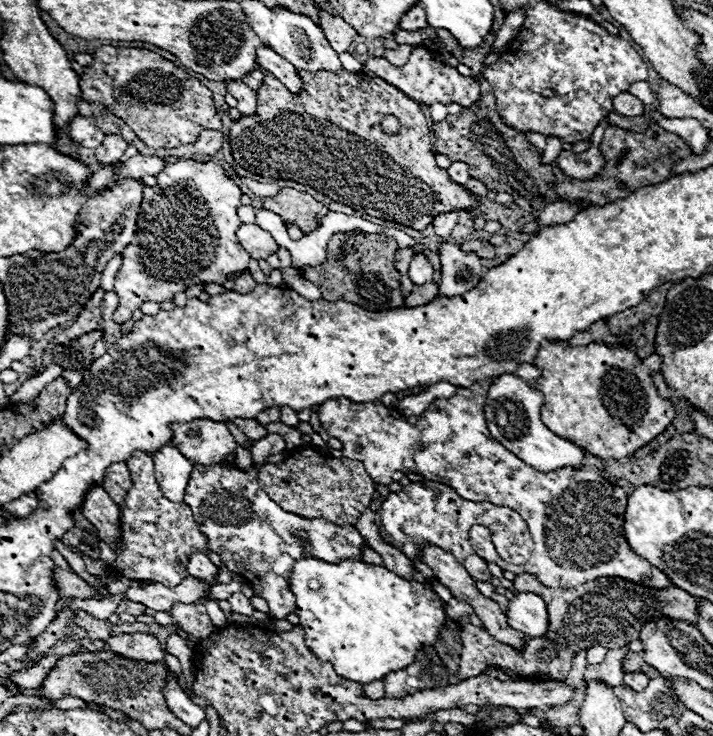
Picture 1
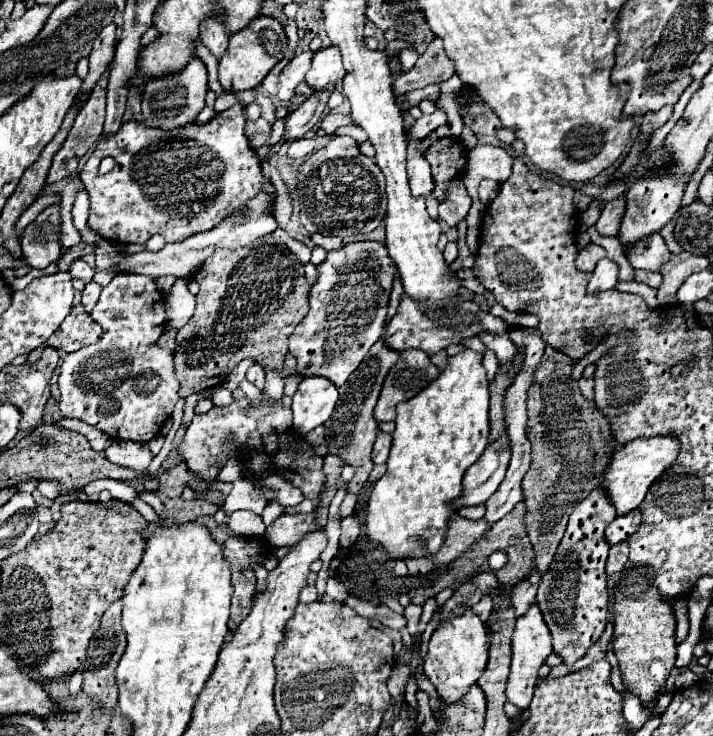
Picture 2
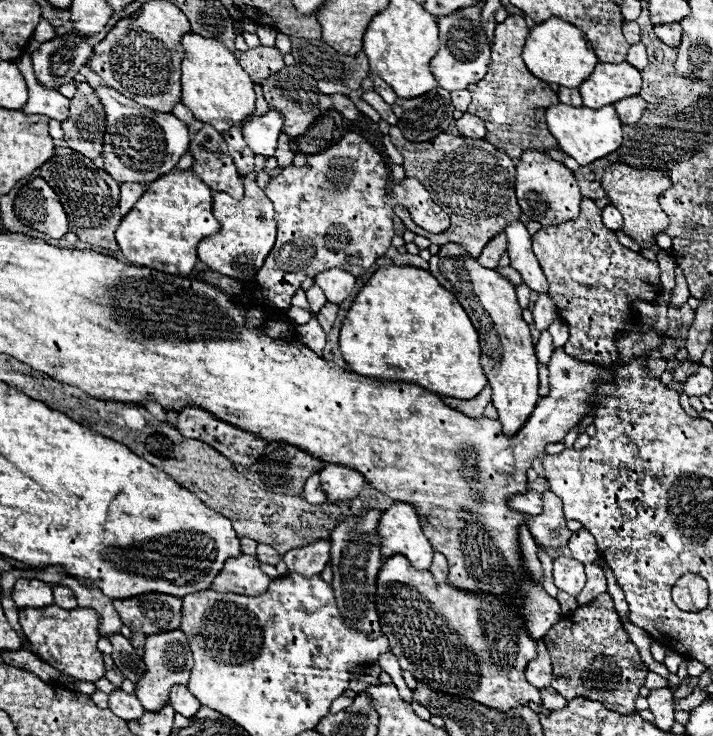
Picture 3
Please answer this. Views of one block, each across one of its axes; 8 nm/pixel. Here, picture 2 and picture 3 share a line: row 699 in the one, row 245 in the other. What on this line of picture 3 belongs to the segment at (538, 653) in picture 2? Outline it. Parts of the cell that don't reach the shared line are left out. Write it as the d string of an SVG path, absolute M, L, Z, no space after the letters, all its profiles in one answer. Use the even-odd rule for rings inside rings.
M512 222L504 232L508 236L508 256L512 262L510 266L522 274L526 286L530 286L538 294L546 294L548 280L532 252L532 236L528 234L526 226L522 222Z

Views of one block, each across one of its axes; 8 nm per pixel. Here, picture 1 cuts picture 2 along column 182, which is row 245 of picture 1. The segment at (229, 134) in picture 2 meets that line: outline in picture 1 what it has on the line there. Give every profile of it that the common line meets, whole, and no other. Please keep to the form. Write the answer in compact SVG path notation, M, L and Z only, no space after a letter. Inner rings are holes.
M166 158L166 166L160 174L156 174L156 186L152 188L144 188L144 194L142 194L142 202L140 202L140 218L136 220L136 234L134 234L134 240L124 248L124 254L122 254L122 266L114 278L114 292L118 294L118 308L112 316L112 320L116 324L124 324L126 320L132 318L132 312L138 310L144 302L166 302L166 300L172 300L176 292L184 292L186 288L190 288L192 284L208 284L208 282L214 282L214 284L224 284L226 282L226 276L228 274L236 274L236 272L242 272L248 268L248 262L250 262L250 256L248 252L236 242L236 228L242 224L236 216L236 208L240 206L240 188L236 186L234 180L230 180L224 170L220 168L218 162L196 162L196 160L190 160L190 158Z

